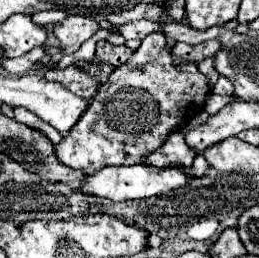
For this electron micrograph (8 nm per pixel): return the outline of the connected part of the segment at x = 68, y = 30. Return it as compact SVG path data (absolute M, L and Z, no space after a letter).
M67 16L63 22L53 26L53 34L65 46L65 52L61 54L75 54L79 46L85 40L89 40L97 30L99 30L99 24L87 16Z

